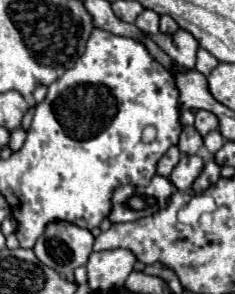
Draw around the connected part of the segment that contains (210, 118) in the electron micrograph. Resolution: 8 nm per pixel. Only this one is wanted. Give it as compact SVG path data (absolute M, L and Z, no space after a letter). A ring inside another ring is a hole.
M196 111L196 123L194 123L194 127L198 129L198 133L202 137L206 137L210 131L218 129L218 119L210 111Z

